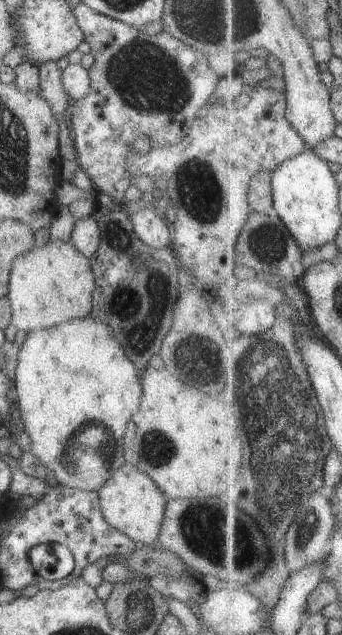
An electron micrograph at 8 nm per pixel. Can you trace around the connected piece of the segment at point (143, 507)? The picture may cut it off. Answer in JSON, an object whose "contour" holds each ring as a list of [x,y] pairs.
{"contour":[[[124,461],[117,470],[113,470],[113,474],[109,474],[105,484],[96,492],[101,514],[109,526],[129,537],[136,544],[151,545],[156,541],[166,500],[146,474]]]}

